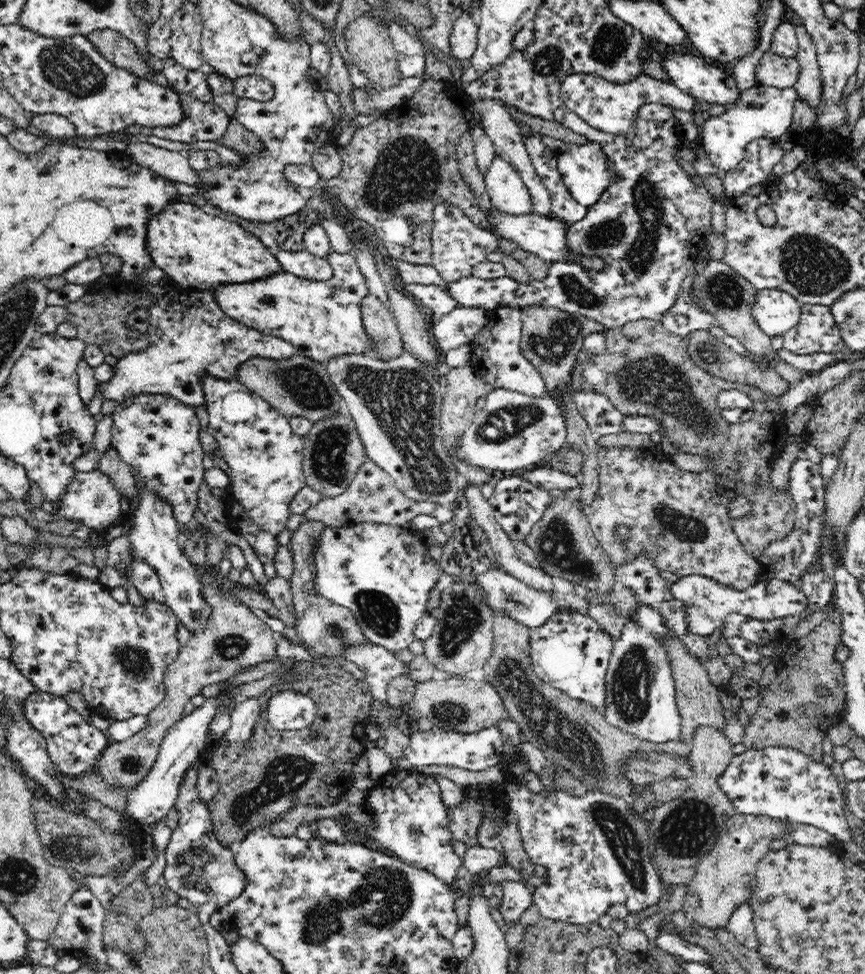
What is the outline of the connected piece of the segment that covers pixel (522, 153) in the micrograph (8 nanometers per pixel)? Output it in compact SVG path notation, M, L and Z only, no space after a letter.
M486 98L482 104L481 113L481 126L485 130L485 133L491 138L494 143L495 152L503 154L510 164L515 167L519 172L521 179L524 181L526 187L528 187L528 192L533 203L534 213L539 216L551 216L552 200L542 177L538 175L534 165L532 165L532 159L528 155L526 145L523 143L520 136L520 125L510 116L510 113L498 103L498 101L492 98Z

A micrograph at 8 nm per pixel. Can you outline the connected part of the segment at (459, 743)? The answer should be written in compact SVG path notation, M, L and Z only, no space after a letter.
M496 725L480 730L480 732L462 733L447 732L434 727L423 732L418 730L409 735L410 743L404 756L398 761L394 770L411 770L413 767L427 767L432 765L445 765L449 767L466 768L466 770L486 770L496 766L503 760L503 739Z

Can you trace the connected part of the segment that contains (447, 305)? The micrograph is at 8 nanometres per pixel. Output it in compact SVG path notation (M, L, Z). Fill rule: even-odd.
M405 285L404 290L414 296L430 323L439 321L444 314L456 308L457 300L446 287L436 285Z

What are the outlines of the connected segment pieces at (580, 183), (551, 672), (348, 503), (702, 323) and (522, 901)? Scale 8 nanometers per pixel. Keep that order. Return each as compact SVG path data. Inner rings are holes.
M567 143L568 149L558 153L557 169L561 174L562 182L570 191L571 198L576 203L587 208L598 202L598 198L606 193L610 184L617 181L617 175L609 170L609 161L602 152L598 143L576 145Z
M574 609L556 611L544 625L529 629L529 633L531 666L538 677L574 699L590 702L596 711L604 714L605 677L614 638L594 618Z
M370 460L360 466L354 481L346 488L346 491L334 498L324 497L322 501L306 510L304 516L307 522L322 522L326 527L348 526L361 522L402 527L419 514L435 516L441 524L450 522L454 518L454 511L450 509L450 506L408 498L396 487L391 476Z
M687 287L679 293L674 306L662 316L660 322L673 336L682 338L687 338L695 330L708 329L717 323L712 313L706 313L694 305L694 297Z
M502 881L503 897L499 910L510 926L518 922L521 916L532 906L533 893L520 881Z

